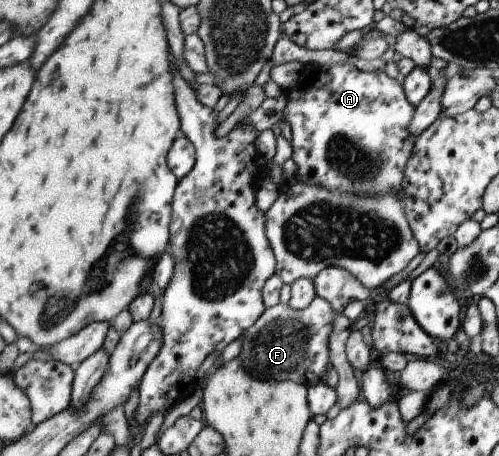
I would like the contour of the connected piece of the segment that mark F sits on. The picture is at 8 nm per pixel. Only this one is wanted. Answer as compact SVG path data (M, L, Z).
M317 296L302 310L291 309L287 303L282 304L280 302L270 308L264 308L264 312L261 313L256 323L242 333L242 345L239 354L241 365L253 377L261 380L289 380L304 385L306 389L319 384L324 377L322 373L325 373L325 367L327 367L328 333L333 314L335 312L331 309L331 306L324 299Z

